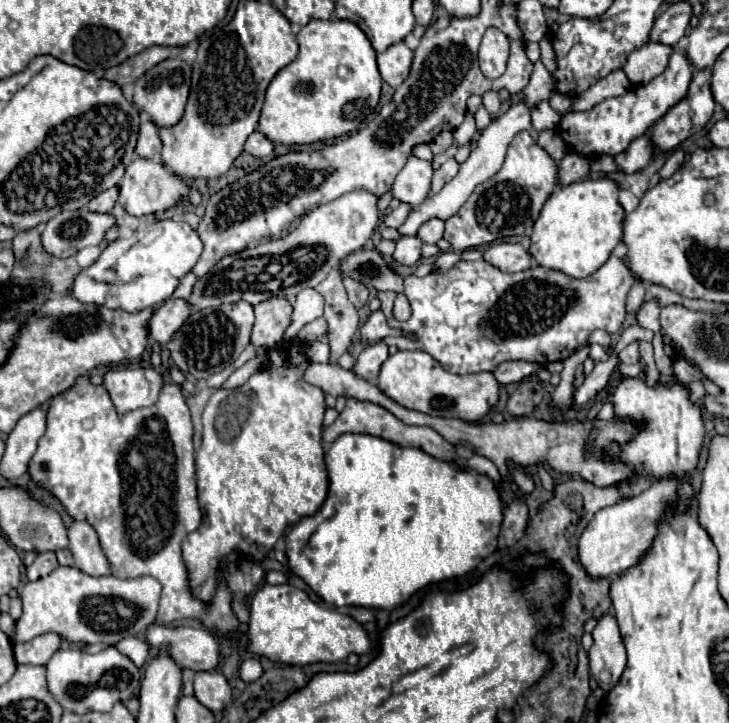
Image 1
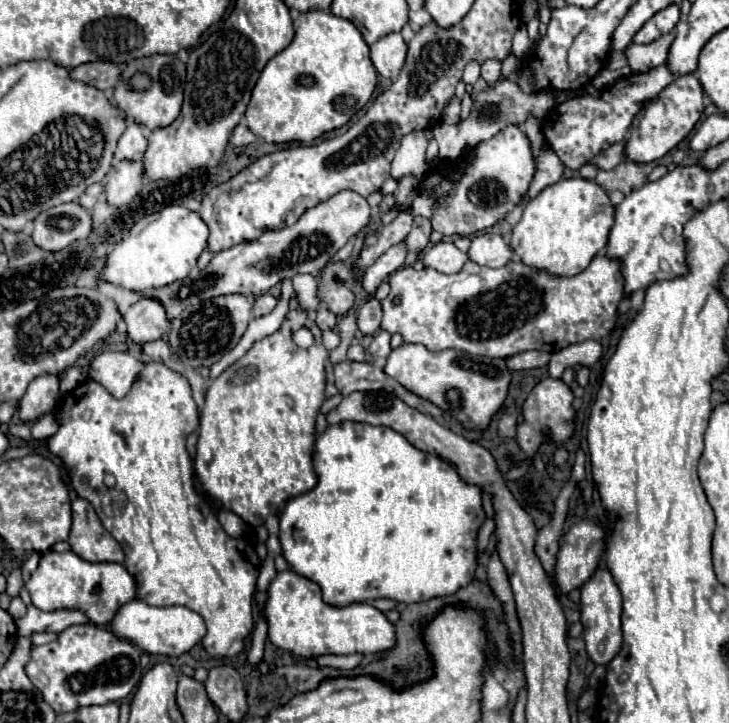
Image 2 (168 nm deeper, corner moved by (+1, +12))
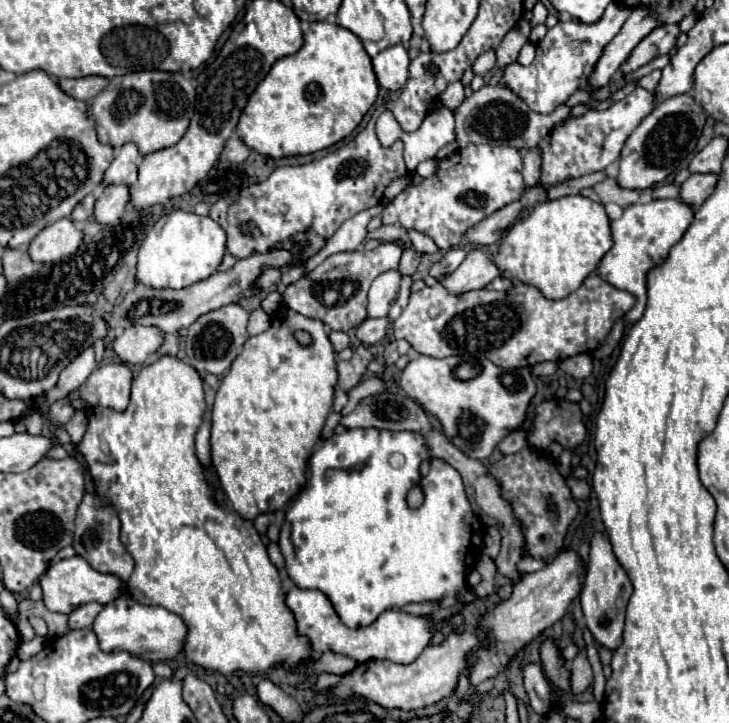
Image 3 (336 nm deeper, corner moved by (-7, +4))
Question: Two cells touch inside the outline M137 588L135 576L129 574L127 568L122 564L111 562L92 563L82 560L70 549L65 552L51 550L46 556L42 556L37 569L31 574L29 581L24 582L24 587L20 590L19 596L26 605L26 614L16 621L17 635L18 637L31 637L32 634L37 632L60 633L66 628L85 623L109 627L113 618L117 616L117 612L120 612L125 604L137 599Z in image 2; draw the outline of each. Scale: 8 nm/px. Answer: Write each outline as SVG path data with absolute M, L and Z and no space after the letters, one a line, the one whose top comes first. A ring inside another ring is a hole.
M67 549L65 552L54 552L51 550L46 556L42 556L37 569L29 577L29 581L24 582L24 588L30 594L30 601L33 603L33 607L39 610L44 612L77 610L85 614L88 623L109 627L113 618L117 616L117 612L120 612L125 604L137 599L138 585L135 576L129 574L127 568L122 566L122 564L87 562L87 560L82 560L80 556L77 556L75 552Z
M24 587L20 590L19 596L26 605L26 614L16 621L18 637L31 637L37 632L60 633L66 628L88 623L85 614L77 610L44 612L33 607L30 594Z

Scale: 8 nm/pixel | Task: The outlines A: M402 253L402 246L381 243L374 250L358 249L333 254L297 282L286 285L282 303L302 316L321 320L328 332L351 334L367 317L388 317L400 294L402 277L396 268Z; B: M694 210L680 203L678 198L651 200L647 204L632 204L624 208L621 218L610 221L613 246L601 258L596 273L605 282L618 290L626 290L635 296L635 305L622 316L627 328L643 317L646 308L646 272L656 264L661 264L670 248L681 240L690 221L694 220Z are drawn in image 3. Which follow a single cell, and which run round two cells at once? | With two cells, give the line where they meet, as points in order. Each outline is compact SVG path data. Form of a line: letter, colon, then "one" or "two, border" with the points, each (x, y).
A: two, border (396, 269), (384, 271), (370, 284), (367, 292), (366, 306), (368, 316)
B: one

